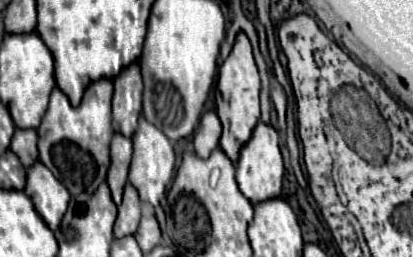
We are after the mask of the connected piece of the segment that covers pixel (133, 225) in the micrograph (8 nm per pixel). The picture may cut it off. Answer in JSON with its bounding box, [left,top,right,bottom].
[114,184,140,238]

